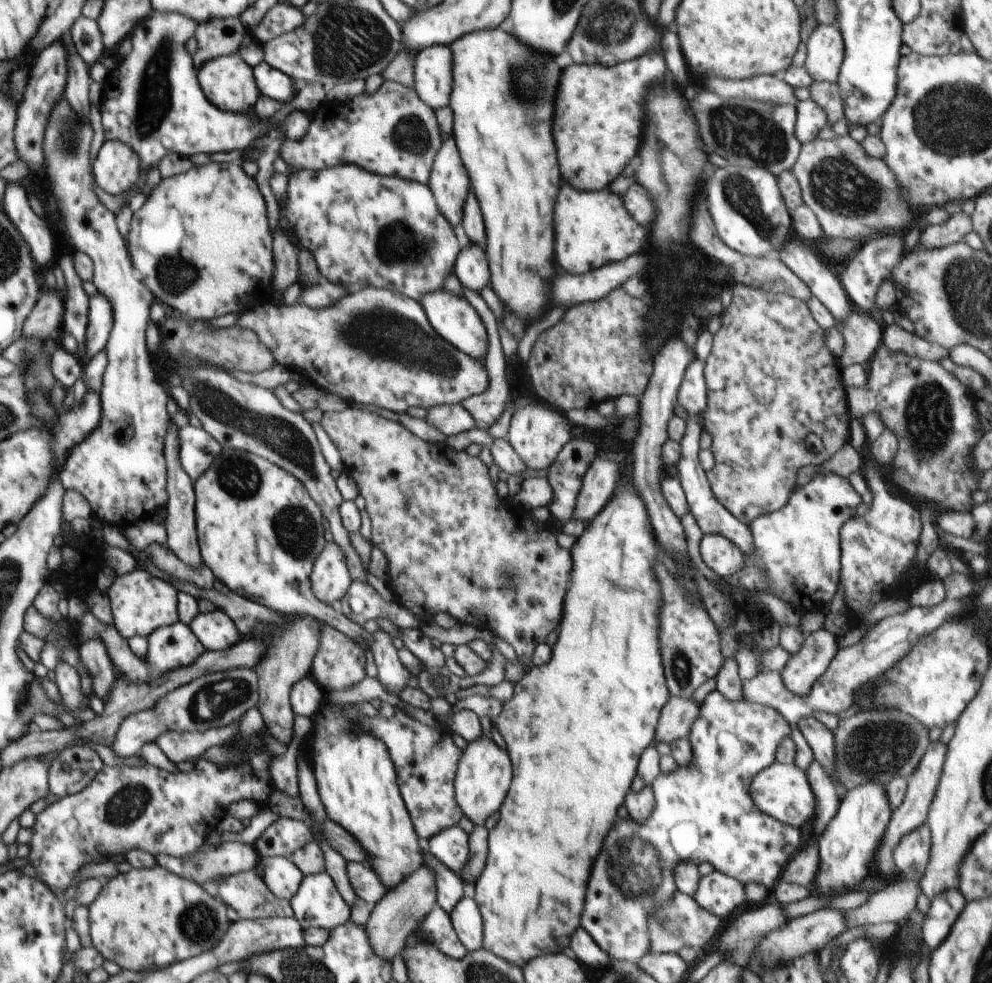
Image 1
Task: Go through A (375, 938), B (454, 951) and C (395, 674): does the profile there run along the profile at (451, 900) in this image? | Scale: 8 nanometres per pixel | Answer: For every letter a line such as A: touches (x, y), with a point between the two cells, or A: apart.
A: touches (436, 880)
B: touches (442, 908)
C: apart

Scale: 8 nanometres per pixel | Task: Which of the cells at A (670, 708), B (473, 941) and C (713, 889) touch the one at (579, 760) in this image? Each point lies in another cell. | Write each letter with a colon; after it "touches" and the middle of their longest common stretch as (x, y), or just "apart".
A: touches (658, 718)
B: touches (482, 921)
C: apart

